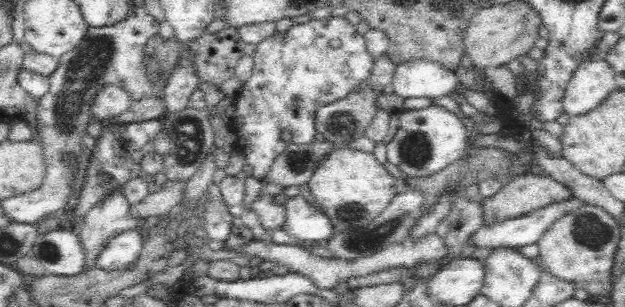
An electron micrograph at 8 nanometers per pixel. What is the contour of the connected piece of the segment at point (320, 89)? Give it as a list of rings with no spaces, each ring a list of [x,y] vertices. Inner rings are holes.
[[[329,16],[326,20],[309,20],[294,26],[286,33],[276,33],[256,45],[252,55],[254,67],[249,79],[243,82],[241,92],[234,98],[234,118],[231,128],[237,134],[235,150],[243,154],[245,164],[251,165],[250,174],[261,178],[288,142],[297,145],[307,145],[315,142],[316,115],[321,107],[343,99],[354,90],[355,85],[364,82],[371,68],[373,60],[365,50],[364,36],[356,33],[344,16]]]

